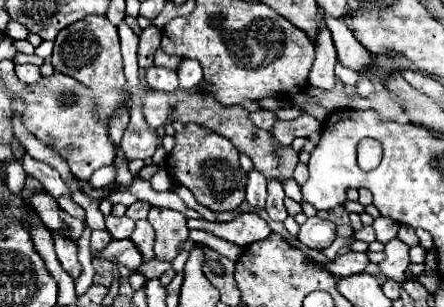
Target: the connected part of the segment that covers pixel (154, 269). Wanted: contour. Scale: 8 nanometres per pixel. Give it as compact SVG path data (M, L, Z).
M154 259L152 263L142 263L140 267L138 267L138 271L142 271L148 279L150 277L160 277L164 271L168 271L168 269L172 269L172 263L164 263L164 261L158 261L158 259Z

